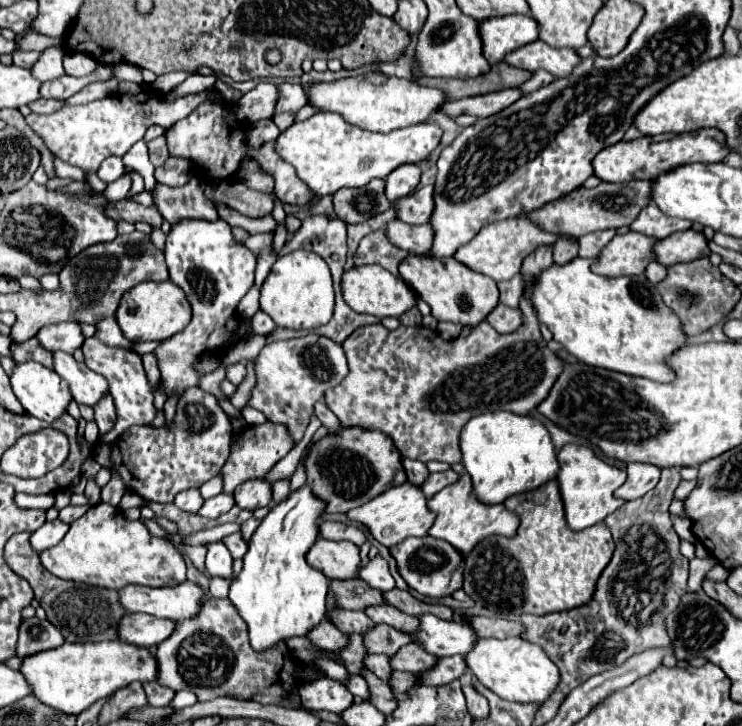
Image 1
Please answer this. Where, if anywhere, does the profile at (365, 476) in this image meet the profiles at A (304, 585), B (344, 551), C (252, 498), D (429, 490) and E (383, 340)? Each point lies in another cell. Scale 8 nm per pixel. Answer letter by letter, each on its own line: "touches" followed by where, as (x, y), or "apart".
A: touches (317, 496)
B: apart
C: apart
D: apart
E: touches (379, 431)

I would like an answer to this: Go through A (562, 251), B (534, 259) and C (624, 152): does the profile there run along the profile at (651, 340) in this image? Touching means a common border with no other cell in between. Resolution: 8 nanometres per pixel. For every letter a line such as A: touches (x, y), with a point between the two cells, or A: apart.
A: touches (565, 263)
B: touches (538, 273)
C: apart

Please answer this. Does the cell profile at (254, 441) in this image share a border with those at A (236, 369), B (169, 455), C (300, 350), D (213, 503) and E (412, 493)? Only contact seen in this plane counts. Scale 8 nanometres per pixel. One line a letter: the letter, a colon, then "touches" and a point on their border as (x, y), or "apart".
A: apart
B: touches (229, 452)
C: touches (286, 428)
D: touches (228, 494)
E: apart

